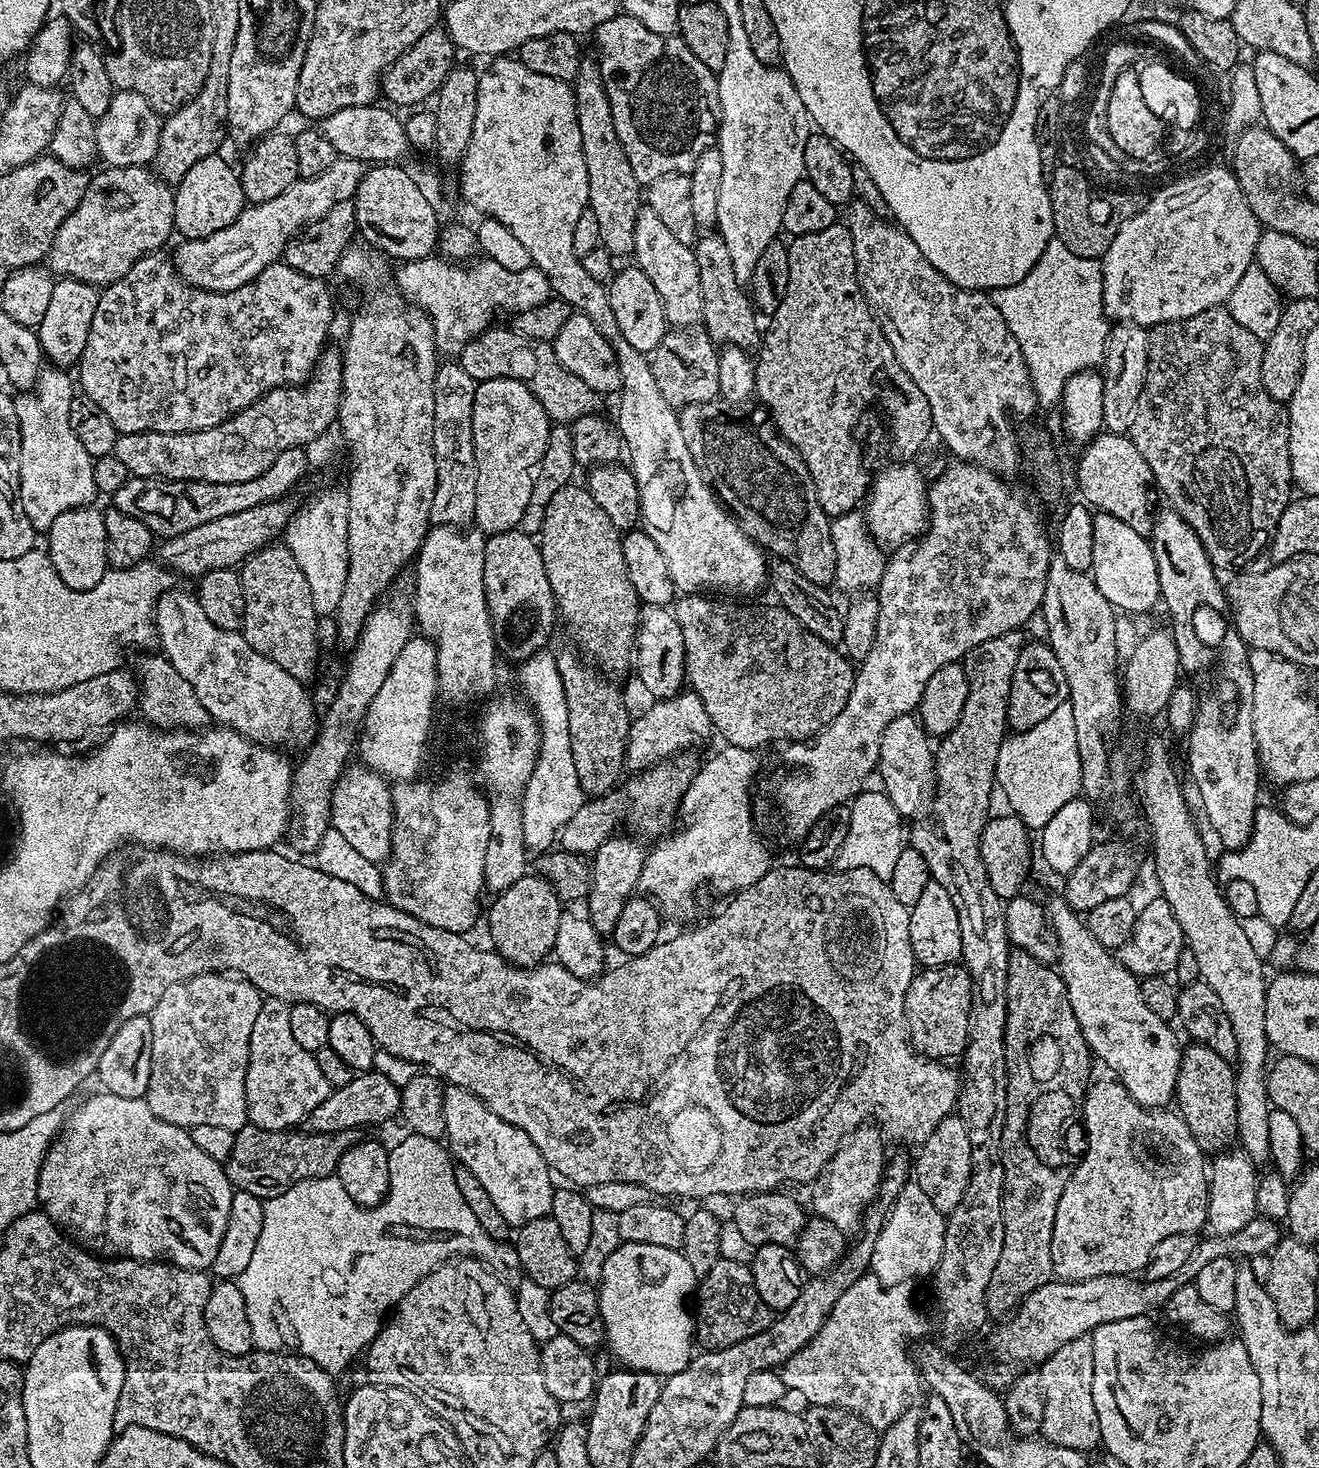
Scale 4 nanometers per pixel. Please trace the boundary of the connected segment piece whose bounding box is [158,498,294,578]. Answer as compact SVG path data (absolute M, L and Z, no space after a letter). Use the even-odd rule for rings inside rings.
M288 498L270 501L241 513L214 518L213 521L202 523L202 526L194 526L194 530L186 530L186 534L161 539L158 544L159 563L193 578L202 577L210 570L239 569L245 560L267 548L279 537L276 536L279 532L281 535L287 529L294 516L290 501Z

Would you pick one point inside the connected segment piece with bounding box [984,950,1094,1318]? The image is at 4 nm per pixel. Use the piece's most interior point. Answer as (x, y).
(1047, 1058)

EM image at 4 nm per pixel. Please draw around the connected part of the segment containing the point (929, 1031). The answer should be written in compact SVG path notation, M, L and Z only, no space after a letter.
M957 962L938 966L937 968L920 968L910 982L904 999L904 1017L908 1027L908 1043L917 1053L927 1056L929 1060L951 1061L951 1056L963 1057L964 1048L968 1045L970 1030L970 1006L972 1005L972 979L963 963Z

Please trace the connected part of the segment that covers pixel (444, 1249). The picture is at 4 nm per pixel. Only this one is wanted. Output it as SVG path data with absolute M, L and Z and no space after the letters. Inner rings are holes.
M408 1134L405 1140L398 1141L394 1146L391 1145L388 1161L390 1162L388 1197L376 1208L360 1207L354 1198L350 1198L350 1194L346 1194L342 1182L335 1174L323 1176L317 1180L303 1180L294 1186L290 1186L282 1194L271 1196L269 1200L264 1201L262 1234L258 1234L258 1246L254 1246L254 1254L250 1258L246 1270L242 1270L242 1274L238 1277L242 1298L246 1298L246 1315L250 1318L250 1330L254 1334L254 1345L259 1351L279 1352L283 1348L295 1350L299 1355L318 1362L318 1366L322 1366L322 1370L339 1374L347 1368L348 1363L359 1352L361 1355L372 1343L372 1339L380 1333L386 1317L399 1304L400 1299L410 1290L414 1290L414 1286L418 1286L418 1282L422 1282L422 1278L426 1278L426 1274L430 1274L441 1264L449 1263L453 1258L464 1258L471 1254L484 1267L492 1269L507 1288L514 1290L519 1286L522 1279L522 1269L515 1247L511 1243L495 1240L482 1228L481 1223L478 1222L473 1211L470 1210L465 1199L462 1198L461 1191L458 1190L458 1184L455 1182L457 1165L450 1155L449 1149L440 1140L431 1140L425 1136Z

